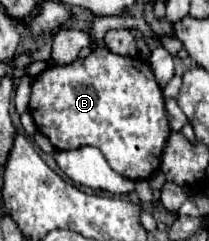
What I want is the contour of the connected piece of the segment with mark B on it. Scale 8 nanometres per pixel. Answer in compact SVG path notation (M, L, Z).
M95 48L83 60L77 58L71 64L51 66L43 70L31 84L29 112L39 132L45 134L57 150L77 150L81 146L95 146L103 152L115 172L133 182L149 180L155 172L159 172L161 154L171 134L165 98L149 62L145 62L143 58L123 58L111 54L107 48Z

